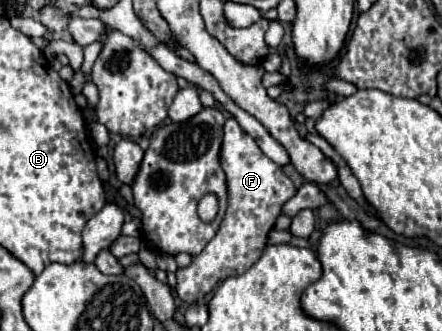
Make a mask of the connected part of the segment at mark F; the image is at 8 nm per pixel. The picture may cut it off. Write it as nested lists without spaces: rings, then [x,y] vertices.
[[[229,118],[225,122],[223,132],[221,166],[227,176],[227,212],[215,238],[205,246],[205,250],[193,256],[189,268],[179,268],[175,272],[175,290],[179,298],[189,304],[203,300],[207,294],[213,292],[219,282],[229,276],[243,274],[247,268],[251,268],[251,264],[259,260],[283,204],[297,192],[295,184],[283,172],[283,168],[261,152],[257,142],[237,124],[235,118]]]

